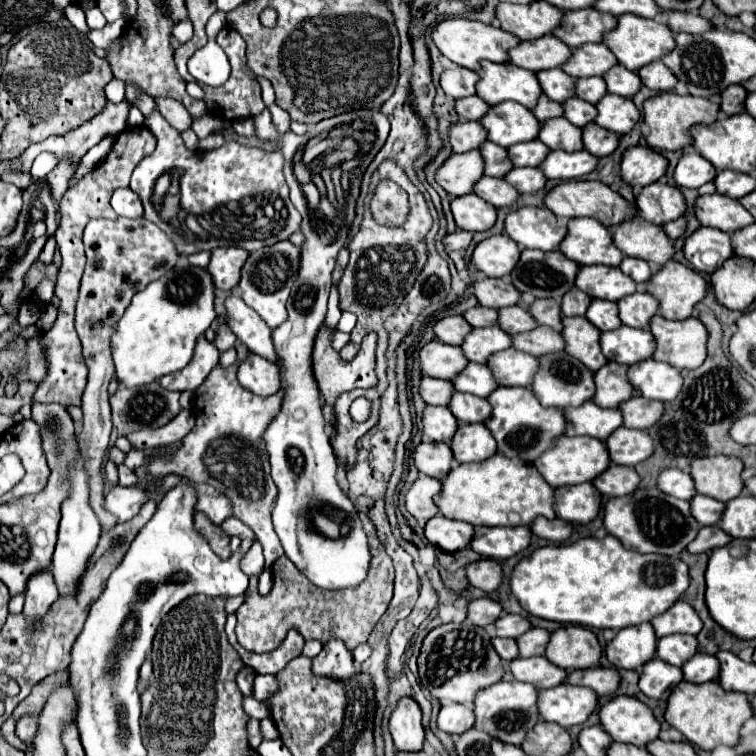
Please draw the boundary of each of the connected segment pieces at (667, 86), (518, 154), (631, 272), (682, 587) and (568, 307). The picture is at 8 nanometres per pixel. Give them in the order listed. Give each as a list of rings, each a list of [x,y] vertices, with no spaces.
[[[652,62],[646,64],[644,68],[638,70],[638,76],[642,78],[642,84],[648,86],[650,90],[656,92],[670,92],[676,86],[676,76],[662,64],[662,62]]]
[[[532,140],[528,144],[514,144],[512,148],[508,148],[508,156],[514,162],[514,166],[540,166],[542,160],[550,154],[550,148],[540,142],[540,140]]]
[[[628,256],[622,260],[620,270],[622,270],[626,276],[630,276],[636,284],[644,284],[644,282],[648,282],[650,276],[652,276],[648,262],[636,260],[636,258],[628,258]]]
[[[614,536],[538,548],[516,564],[510,578],[514,596],[532,616],[598,630],[622,630],[650,622],[674,606],[688,590],[688,584],[688,566],[678,556],[632,552]]]
[[[572,288],[562,298],[564,316],[584,316],[592,298],[588,298],[580,288]]]

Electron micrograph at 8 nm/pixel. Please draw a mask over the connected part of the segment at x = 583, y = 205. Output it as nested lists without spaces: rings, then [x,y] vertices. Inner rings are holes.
[[[572,180],[572,182],[564,182],[558,184],[548,196],[546,196],[546,208],[550,208],[558,220],[568,222],[572,218],[578,216],[590,216],[600,220],[604,226],[616,226],[622,224],[626,220],[632,220],[636,216],[636,208],[624,200],[618,192],[614,192],[610,186],[602,184],[602,182],[586,182],[586,180]]]

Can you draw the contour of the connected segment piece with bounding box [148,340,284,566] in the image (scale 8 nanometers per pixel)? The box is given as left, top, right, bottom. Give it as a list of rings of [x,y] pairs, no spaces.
[[[238,340],[236,352],[238,360],[232,366],[216,366],[202,382],[202,388],[196,388],[196,426],[184,436],[182,446],[170,458],[154,458],[148,466],[148,472],[152,476],[186,476],[190,482],[210,484],[216,490],[224,492],[224,496],[228,496],[234,504],[234,516],[256,532],[264,548],[266,566],[272,566],[272,562],[280,558],[284,550],[280,548],[280,540],[270,520],[272,504],[276,500],[276,486],[270,478],[270,462],[266,456],[268,452],[262,434],[266,432],[272,418],[278,414],[284,392],[280,390],[274,396],[260,398],[254,396],[248,388],[244,388],[236,378],[236,370],[240,362],[246,360],[248,348],[244,348],[244,344],[240,344]]]

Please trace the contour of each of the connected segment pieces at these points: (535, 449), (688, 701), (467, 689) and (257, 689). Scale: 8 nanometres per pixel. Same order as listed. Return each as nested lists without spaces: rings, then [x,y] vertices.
[[[498,386],[496,392],[488,396],[488,402],[492,404],[492,414],[484,424],[496,438],[498,452],[502,452],[508,458],[520,458],[524,462],[534,462],[542,452],[552,448],[558,436],[566,432],[564,410],[542,406],[530,388]]]
[[[680,682],[670,698],[664,718],[670,726],[680,730],[686,740],[690,740],[694,746],[702,750],[714,750],[716,746],[736,746],[740,738],[742,724],[752,716],[752,706],[748,696],[742,692],[726,692],[720,688],[718,682],[704,682],[704,684],[692,684],[692,682]]]
[[[464,620],[462,624],[442,624],[434,628],[422,644],[418,656],[418,672],[422,686],[438,700],[450,700],[458,704],[472,704],[476,692],[496,684],[504,676],[502,660],[496,654],[490,632]]]
[[[260,674],[254,680],[254,698],[256,700],[268,700],[268,696],[274,696],[278,692],[278,678],[274,674]]]

